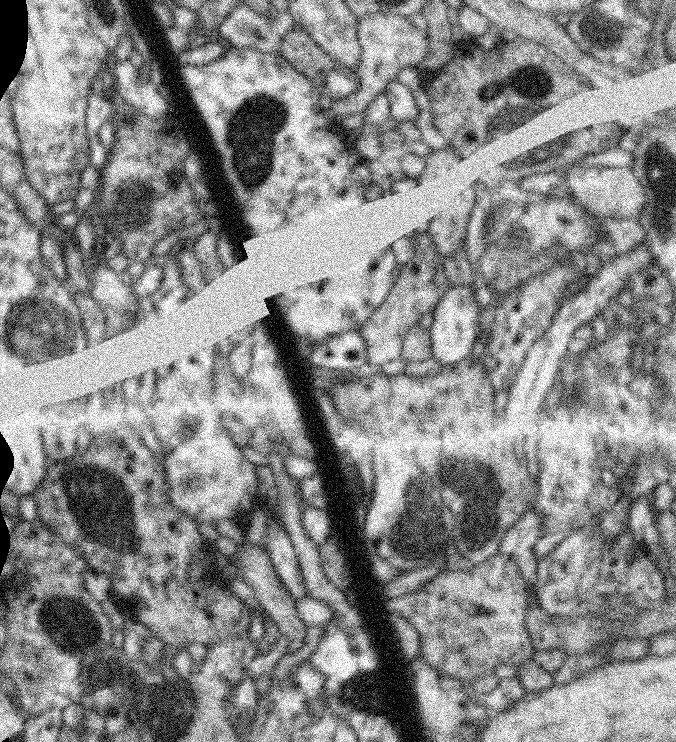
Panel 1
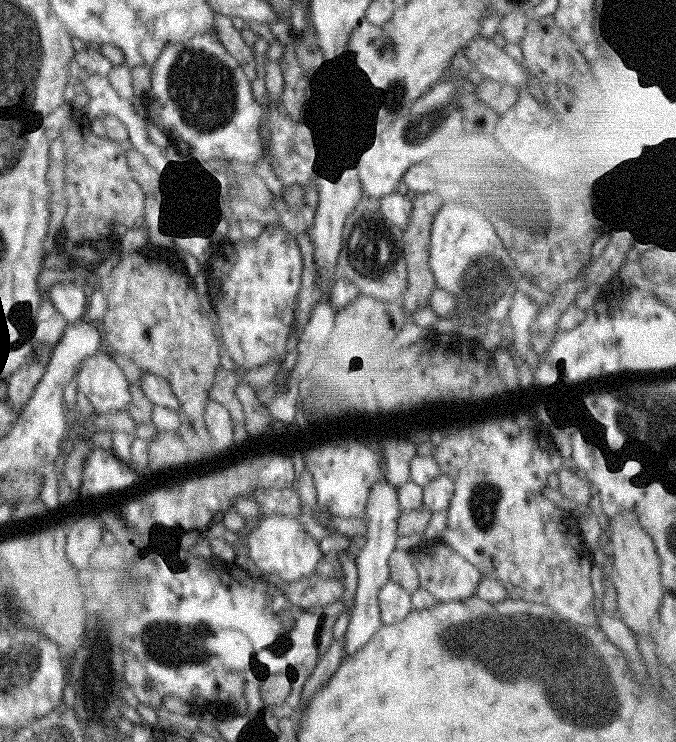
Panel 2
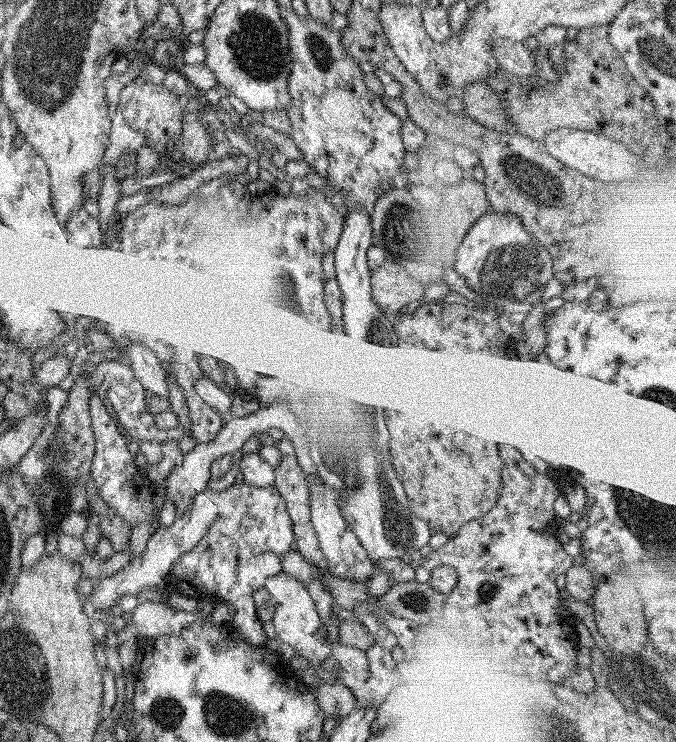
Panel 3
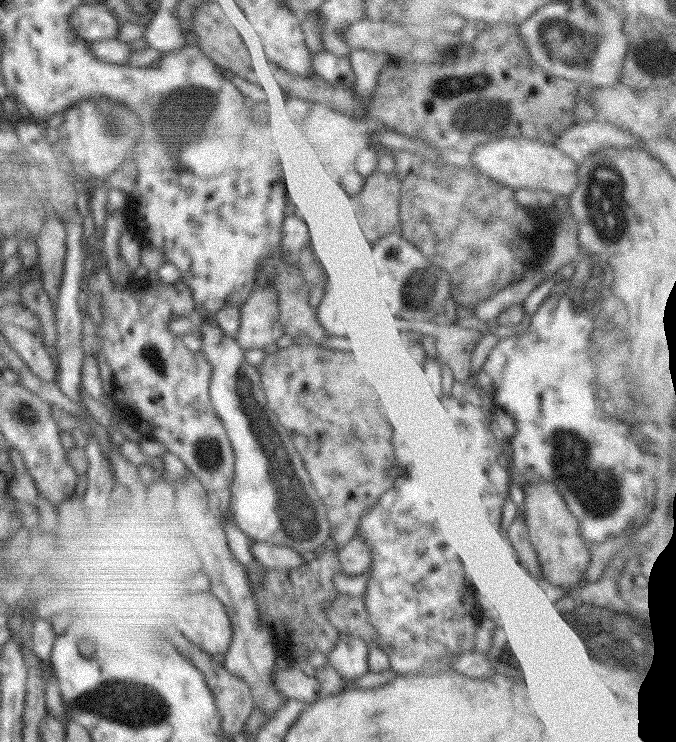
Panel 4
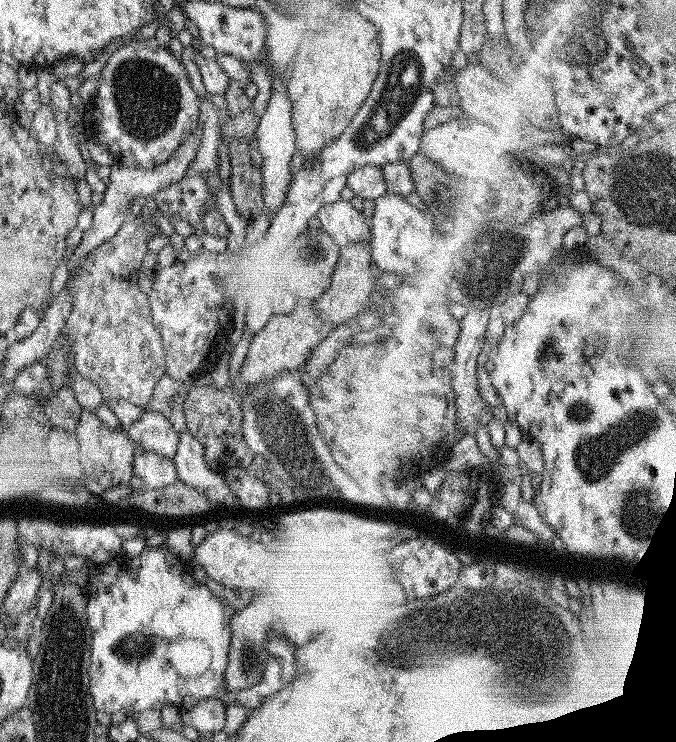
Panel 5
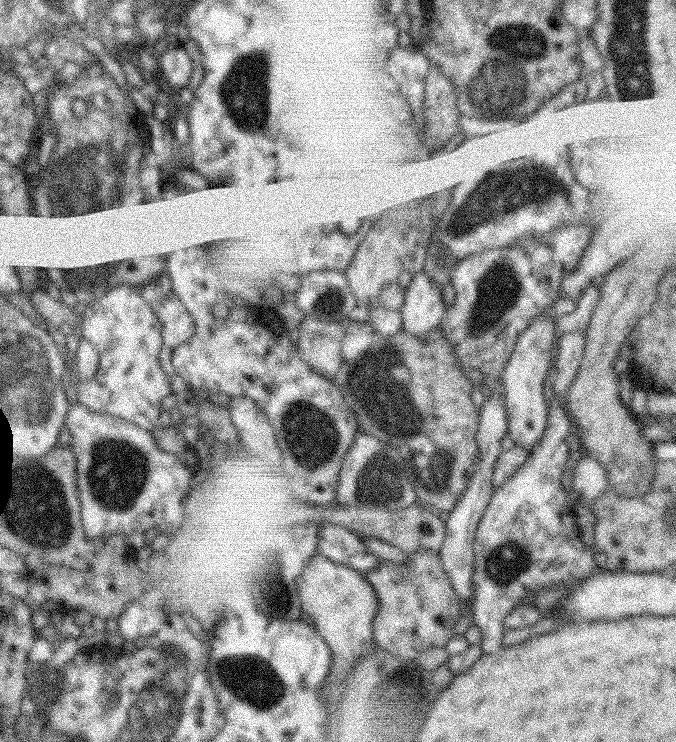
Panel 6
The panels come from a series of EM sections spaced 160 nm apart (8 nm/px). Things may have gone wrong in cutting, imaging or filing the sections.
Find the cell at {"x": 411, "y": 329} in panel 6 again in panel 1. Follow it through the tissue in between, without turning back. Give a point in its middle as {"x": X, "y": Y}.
{"x": 456, "y": 328}

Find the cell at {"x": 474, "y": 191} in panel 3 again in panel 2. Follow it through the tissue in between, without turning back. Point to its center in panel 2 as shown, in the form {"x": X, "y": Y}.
{"x": 417, "y": 237}

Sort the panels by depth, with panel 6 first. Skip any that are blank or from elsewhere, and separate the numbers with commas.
6, 1, 4, 3, 2, 5

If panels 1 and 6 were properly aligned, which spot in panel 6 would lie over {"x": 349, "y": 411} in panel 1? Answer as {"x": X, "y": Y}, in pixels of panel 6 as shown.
{"x": 338, "y": 355}

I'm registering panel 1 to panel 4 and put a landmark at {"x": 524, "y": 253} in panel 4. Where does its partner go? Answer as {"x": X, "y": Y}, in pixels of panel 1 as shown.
{"x": 589, "y": 265}

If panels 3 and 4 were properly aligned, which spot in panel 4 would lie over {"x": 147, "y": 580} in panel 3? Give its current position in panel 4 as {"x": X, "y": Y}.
{"x": 40, "y": 575}

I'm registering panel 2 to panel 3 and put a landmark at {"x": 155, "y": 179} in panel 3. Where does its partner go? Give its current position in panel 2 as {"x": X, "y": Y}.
{"x": 117, "y": 241}

